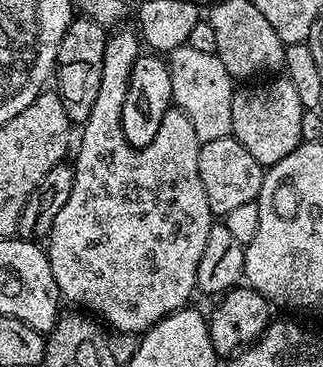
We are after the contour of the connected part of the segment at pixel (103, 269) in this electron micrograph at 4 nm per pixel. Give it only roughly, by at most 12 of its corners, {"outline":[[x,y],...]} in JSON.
{"outline":[[135,30],[108,35],[74,189],[61,296],[143,333],[196,291],[214,216],[170,109],[122,133]]}

